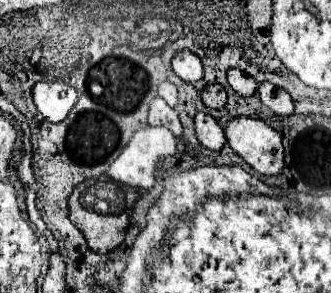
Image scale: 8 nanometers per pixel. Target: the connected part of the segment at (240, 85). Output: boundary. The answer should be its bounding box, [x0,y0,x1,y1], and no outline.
[227,70,257,96]

